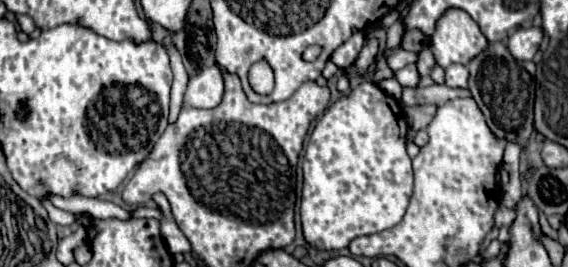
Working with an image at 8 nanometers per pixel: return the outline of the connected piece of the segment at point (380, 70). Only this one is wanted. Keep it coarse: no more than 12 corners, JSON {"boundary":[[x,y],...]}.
{"boundary":[[387,56],[377,58],[373,82],[393,78],[393,70],[387,64]]}

